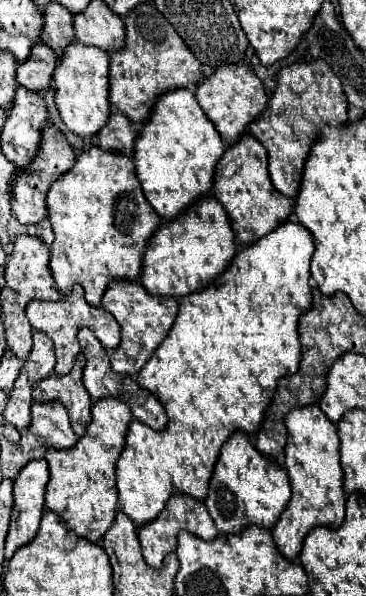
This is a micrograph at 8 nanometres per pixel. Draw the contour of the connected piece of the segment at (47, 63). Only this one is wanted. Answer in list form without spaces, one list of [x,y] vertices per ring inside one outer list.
[[[36,45],[26,63],[18,65],[18,83],[30,91],[44,93],[50,89],[54,69],[58,65],[58,55],[46,45]]]

